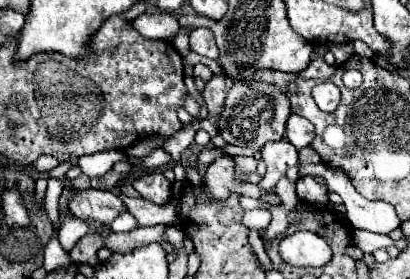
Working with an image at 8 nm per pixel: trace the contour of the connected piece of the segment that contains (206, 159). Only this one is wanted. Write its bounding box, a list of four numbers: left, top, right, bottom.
[196,146,228,180]

